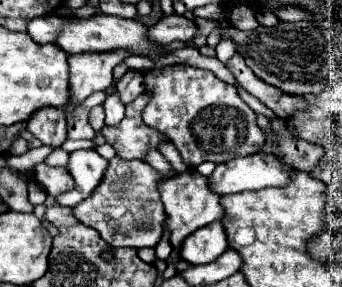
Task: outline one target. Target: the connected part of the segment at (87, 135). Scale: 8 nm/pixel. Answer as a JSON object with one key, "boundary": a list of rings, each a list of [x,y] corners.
{"boundary":[[[102,91],[92,93],[90,97],[86,97],[84,103],[76,105],[76,109],[72,113],[66,113],[68,119],[68,139],[94,139],[94,129],[88,123],[88,113],[94,105],[102,105],[106,99],[106,95]]]}

